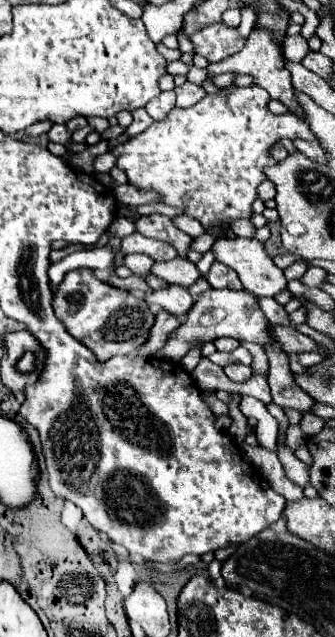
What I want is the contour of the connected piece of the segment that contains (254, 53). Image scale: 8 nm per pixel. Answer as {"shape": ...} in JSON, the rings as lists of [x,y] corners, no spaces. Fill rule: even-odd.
{"shape":[[[253,29],[251,35],[249,35],[249,39],[247,39],[247,43],[245,43],[245,47],[243,47],[239,53],[231,55],[229,59],[223,59],[221,63],[211,63],[211,65],[207,67],[207,71],[209,71],[209,75],[207,75],[209,81],[211,81],[215,75],[227,73],[227,71],[251,75],[251,77],[255,79],[255,85],[263,87],[263,89],[269,93],[271,99],[281,101],[281,103],[287,107],[289,113],[297,115],[299,119],[301,119],[301,115],[303,115],[303,109],[301,109],[301,105],[299,105],[299,101],[297,101],[297,97],[295,97],[295,89],[293,89],[293,85],[291,85],[291,73],[289,73],[289,71],[285,69],[285,65],[283,65],[281,47],[275,43],[271,31],[267,31],[267,29]]]}

